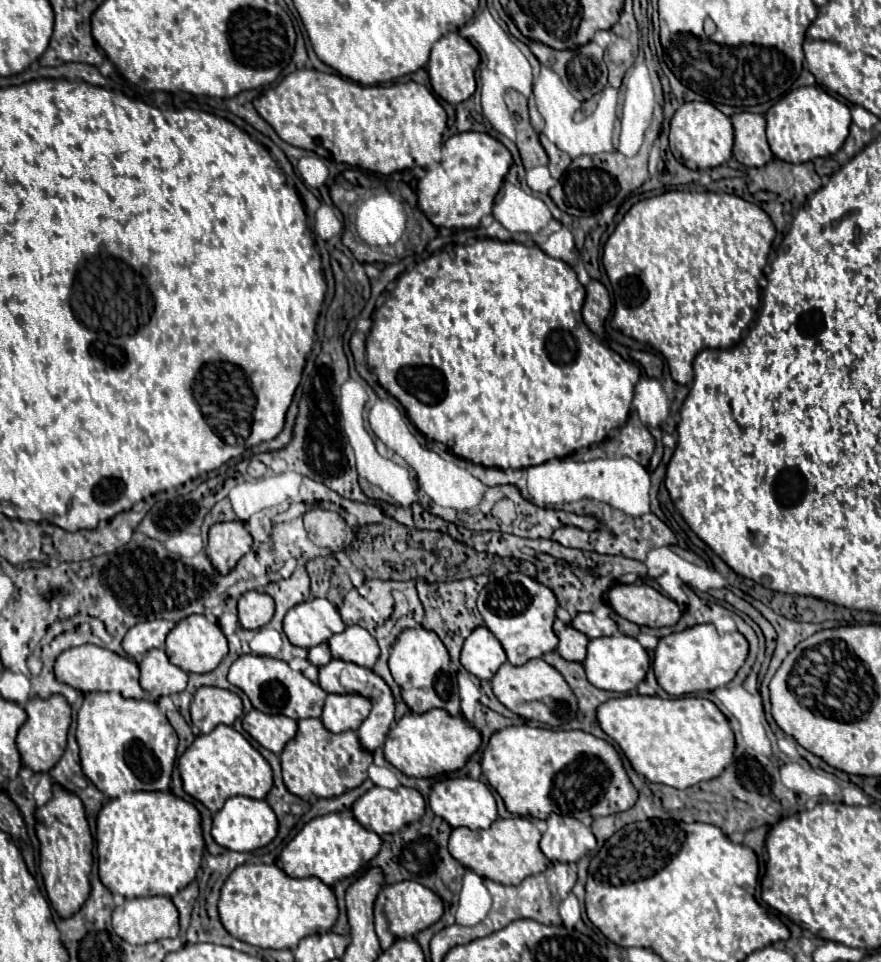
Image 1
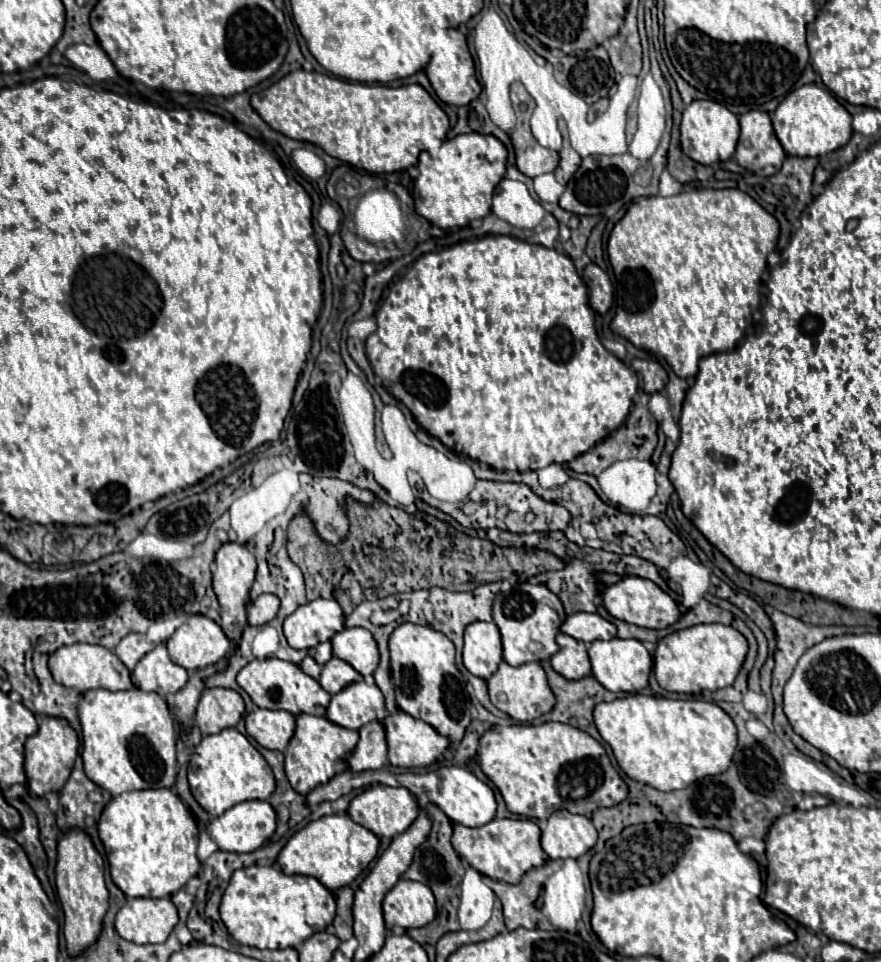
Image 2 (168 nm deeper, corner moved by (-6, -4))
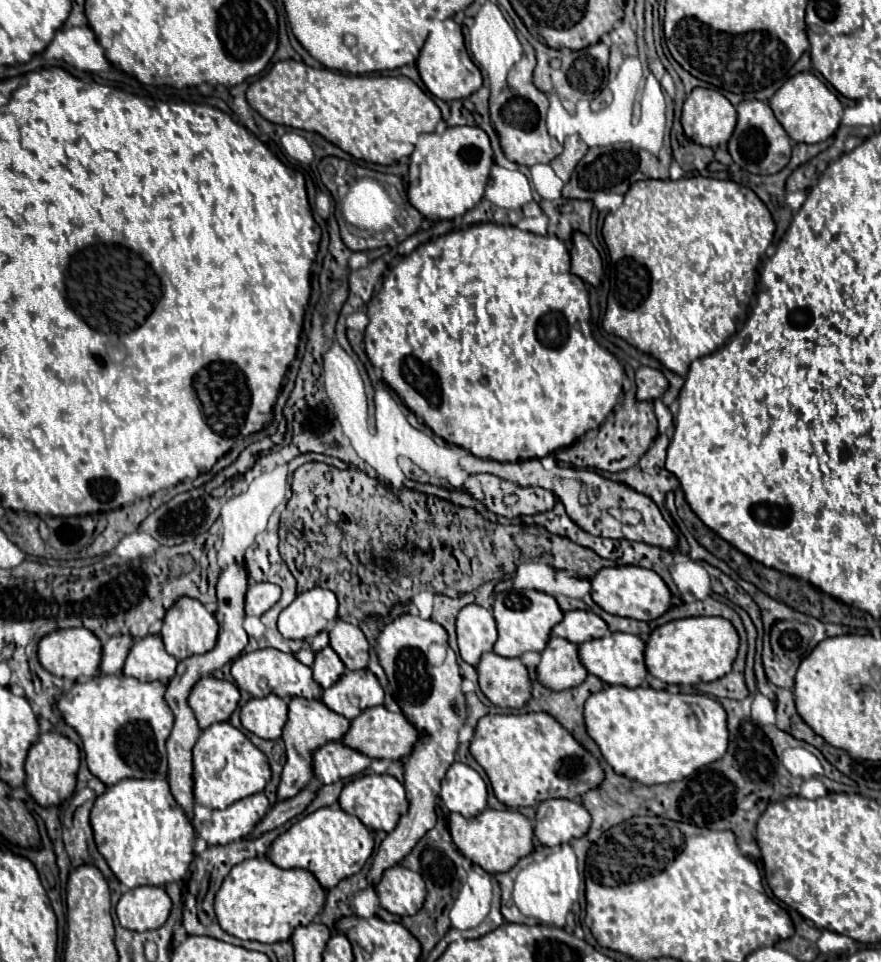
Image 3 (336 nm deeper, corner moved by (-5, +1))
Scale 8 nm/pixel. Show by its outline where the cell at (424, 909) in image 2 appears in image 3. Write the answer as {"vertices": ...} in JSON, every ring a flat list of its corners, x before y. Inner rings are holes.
{"vertices":[[393,866,385,870,375,890,381,906,397,916,415,916,427,896,423,878,403,866]]}

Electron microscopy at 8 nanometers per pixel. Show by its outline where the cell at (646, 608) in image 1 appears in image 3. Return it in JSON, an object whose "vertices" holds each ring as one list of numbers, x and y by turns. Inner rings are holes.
{"vertices":[[613,566,601,568,591,580,591,598,605,612,625,618,635,618,643,622,651,622,665,614,671,606,671,592,659,574,641,566]]}

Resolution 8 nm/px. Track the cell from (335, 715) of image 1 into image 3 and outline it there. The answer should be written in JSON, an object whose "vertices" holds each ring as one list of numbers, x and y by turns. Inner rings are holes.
{"vertices":[[347,670,337,684,323,692,323,704,353,720,367,708,383,704,383,688,371,670]]}

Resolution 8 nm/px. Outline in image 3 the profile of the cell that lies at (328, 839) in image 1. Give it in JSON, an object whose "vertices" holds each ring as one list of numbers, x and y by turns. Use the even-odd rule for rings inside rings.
{"vertices":[[319,808,277,836,271,844,269,858,279,868,305,868,313,872,319,884,329,890,337,886,339,880,357,874,365,866,371,852,373,834,357,816,347,814,341,808]]}

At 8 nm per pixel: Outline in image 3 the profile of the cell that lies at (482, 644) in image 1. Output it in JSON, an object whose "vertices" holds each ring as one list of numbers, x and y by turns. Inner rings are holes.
{"vertices":[[469,604,457,614,457,642,461,658,477,666,481,662,481,656,485,652,493,650,493,644,497,642,497,628,495,618,489,610]]}

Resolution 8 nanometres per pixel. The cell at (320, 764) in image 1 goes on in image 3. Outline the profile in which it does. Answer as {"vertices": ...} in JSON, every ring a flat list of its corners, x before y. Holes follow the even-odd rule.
{"vertices":[[293,698,289,702,289,718,282,731,282,740,287,748,287,762,283,766,281,784,277,790,279,800,295,796,301,788,307,786,307,782,313,778,313,752,329,742,341,740,351,722,343,718,341,714,329,710,321,700,305,700,305,698]]}

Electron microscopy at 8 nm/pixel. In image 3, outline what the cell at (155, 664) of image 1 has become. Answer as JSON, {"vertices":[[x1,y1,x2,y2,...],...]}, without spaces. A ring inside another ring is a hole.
{"vertices":[[145,636,135,640,125,666,123,674,133,676,141,682,153,680,171,680,177,668,177,660,165,652,163,640,159,636]]}

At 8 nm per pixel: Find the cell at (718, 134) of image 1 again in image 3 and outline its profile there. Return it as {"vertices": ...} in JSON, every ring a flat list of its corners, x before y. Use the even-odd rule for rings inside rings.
{"vertices":[[695,88,683,104,681,124,685,136,699,146,717,148,727,144,735,122,735,106,717,90]]}

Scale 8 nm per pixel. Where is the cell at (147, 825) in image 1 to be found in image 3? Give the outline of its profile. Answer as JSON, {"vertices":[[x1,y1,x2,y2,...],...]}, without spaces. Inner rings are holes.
{"vertices":[[127,778,105,790,91,810,97,850,127,888,181,882,193,860,195,828,173,798,167,780]]}

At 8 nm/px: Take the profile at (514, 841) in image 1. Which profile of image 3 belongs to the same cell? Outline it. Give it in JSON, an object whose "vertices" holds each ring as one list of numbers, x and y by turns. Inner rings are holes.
{"vertices":[[487,808,475,818,465,818,461,814,449,816,449,832,455,846,465,858,481,866,489,874,509,872,521,858,533,852,533,826,531,822,515,810,493,810]]}

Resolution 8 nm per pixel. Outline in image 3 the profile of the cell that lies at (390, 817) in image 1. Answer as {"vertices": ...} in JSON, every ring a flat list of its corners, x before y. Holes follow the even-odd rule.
{"vertices":[[367,774,367,776,361,776,361,778,355,778,351,780,343,792,341,792,341,798,339,798,339,806,353,814,371,830,371,832,377,832,377,824,381,830,385,832,391,832,397,822,401,820,401,816,405,816,405,810,409,810,409,802,407,802,407,794,405,794,405,786,401,782,397,782,393,776,389,774]]}

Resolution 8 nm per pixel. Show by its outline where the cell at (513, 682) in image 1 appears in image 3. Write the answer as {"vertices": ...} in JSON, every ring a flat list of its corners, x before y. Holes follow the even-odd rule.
{"vertices":[[483,654,479,666,481,692,499,708,523,708,531,698,531,678,521,658]]}

